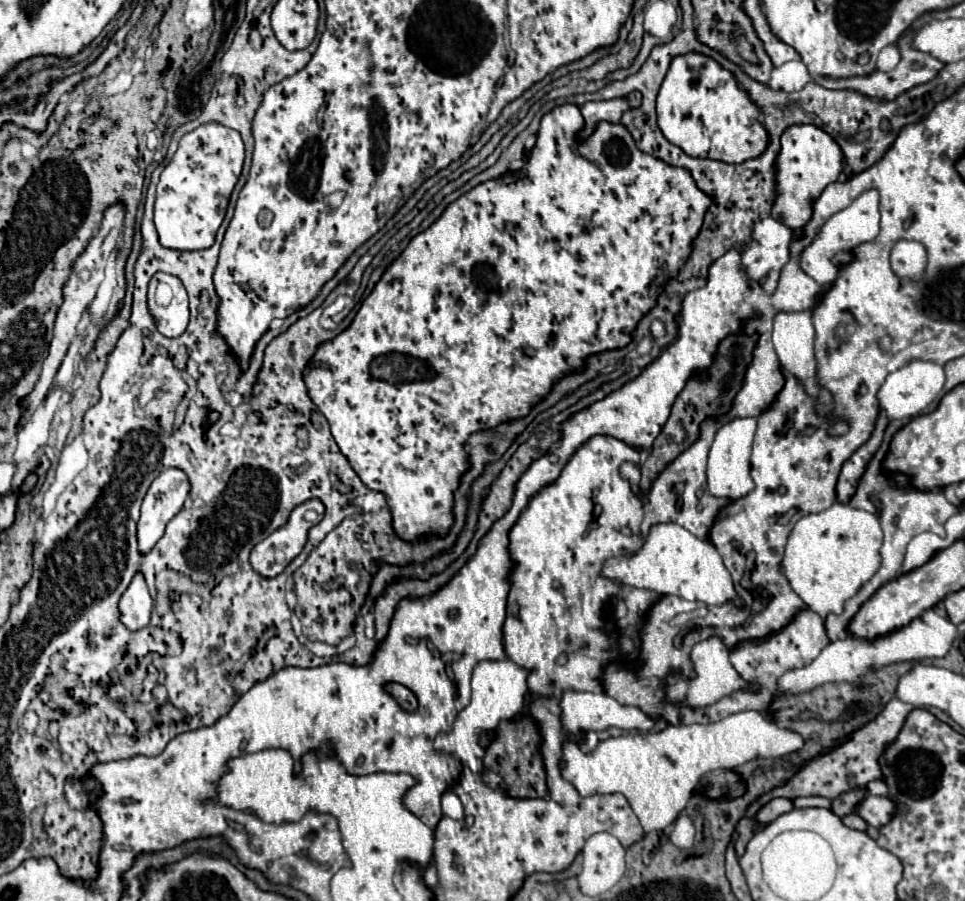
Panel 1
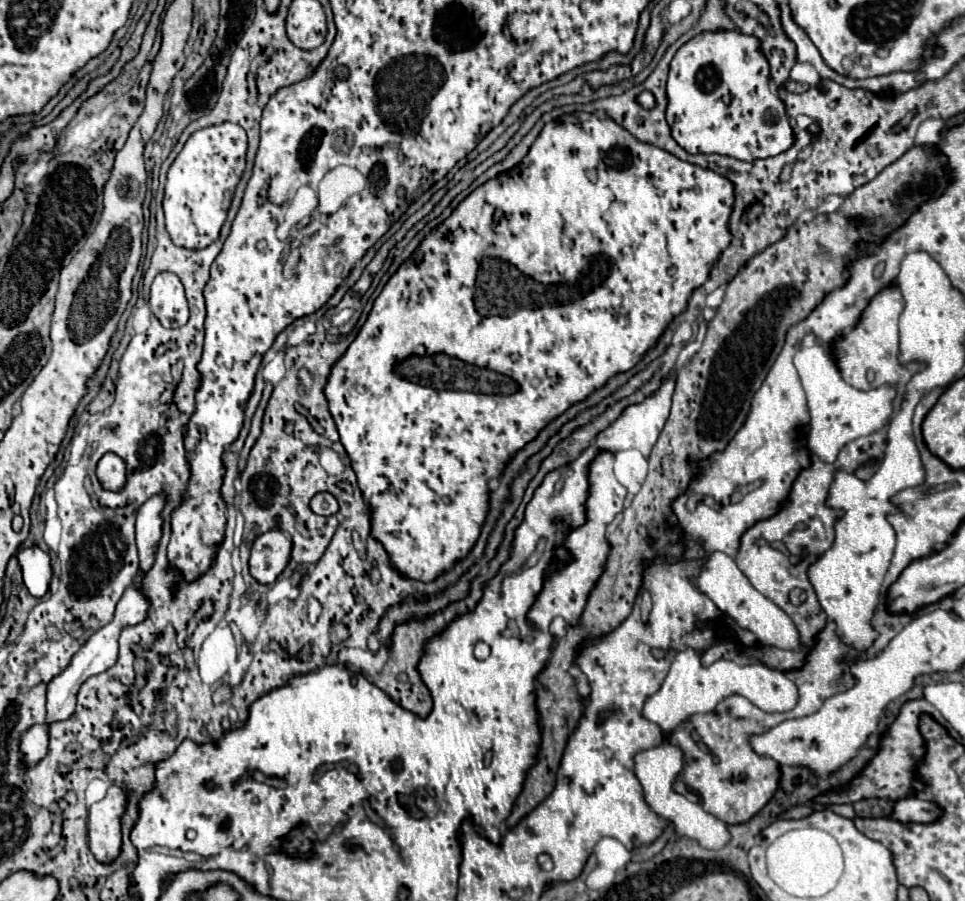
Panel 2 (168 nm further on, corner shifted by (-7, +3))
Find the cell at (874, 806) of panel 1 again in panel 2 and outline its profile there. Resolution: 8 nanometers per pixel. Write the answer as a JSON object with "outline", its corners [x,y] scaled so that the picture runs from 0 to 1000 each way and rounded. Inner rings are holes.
{"outline":[[[949,883],[928,888],[922,903],[922,908],[931,912],[964,912],[968,906],[972,906],[972,897],[968,897],[966,890],[953,888]]]}

